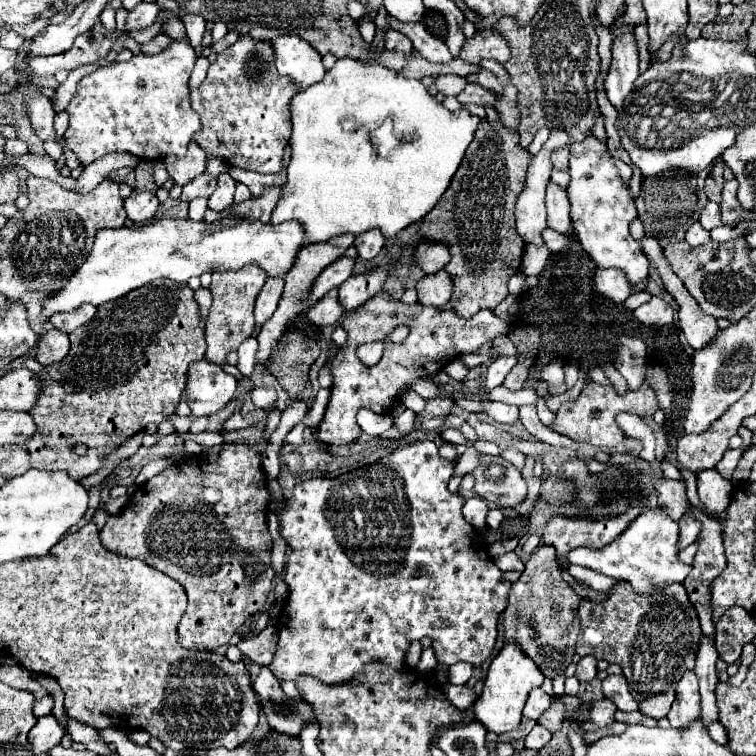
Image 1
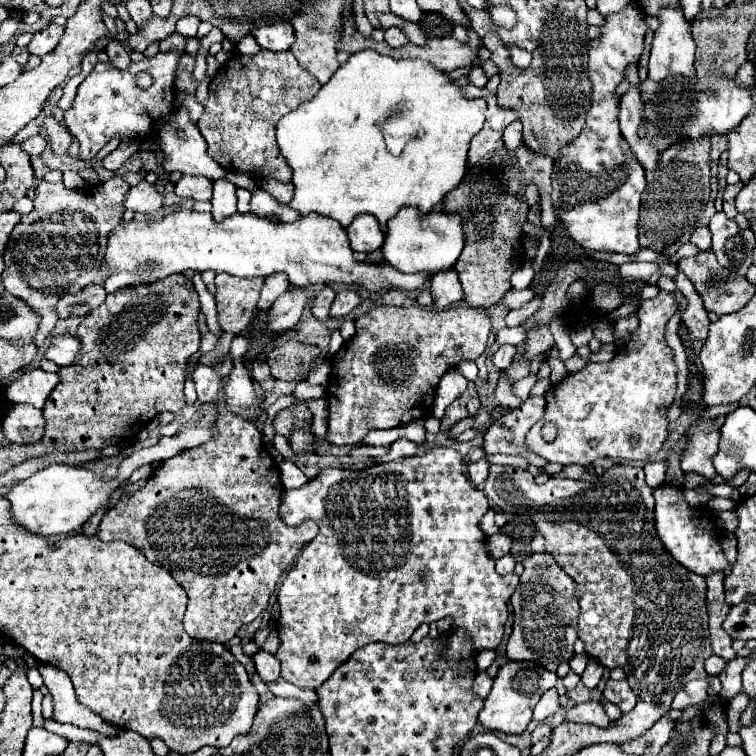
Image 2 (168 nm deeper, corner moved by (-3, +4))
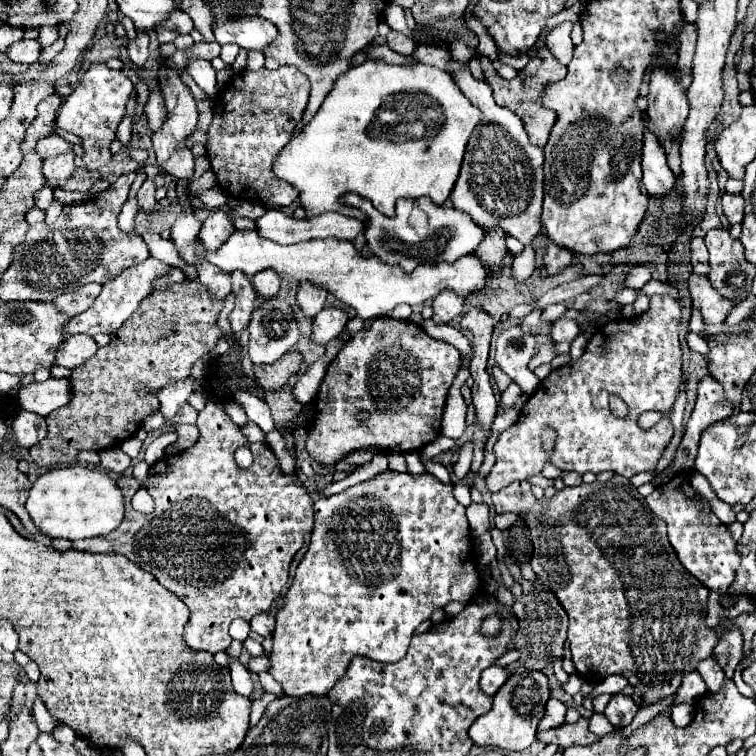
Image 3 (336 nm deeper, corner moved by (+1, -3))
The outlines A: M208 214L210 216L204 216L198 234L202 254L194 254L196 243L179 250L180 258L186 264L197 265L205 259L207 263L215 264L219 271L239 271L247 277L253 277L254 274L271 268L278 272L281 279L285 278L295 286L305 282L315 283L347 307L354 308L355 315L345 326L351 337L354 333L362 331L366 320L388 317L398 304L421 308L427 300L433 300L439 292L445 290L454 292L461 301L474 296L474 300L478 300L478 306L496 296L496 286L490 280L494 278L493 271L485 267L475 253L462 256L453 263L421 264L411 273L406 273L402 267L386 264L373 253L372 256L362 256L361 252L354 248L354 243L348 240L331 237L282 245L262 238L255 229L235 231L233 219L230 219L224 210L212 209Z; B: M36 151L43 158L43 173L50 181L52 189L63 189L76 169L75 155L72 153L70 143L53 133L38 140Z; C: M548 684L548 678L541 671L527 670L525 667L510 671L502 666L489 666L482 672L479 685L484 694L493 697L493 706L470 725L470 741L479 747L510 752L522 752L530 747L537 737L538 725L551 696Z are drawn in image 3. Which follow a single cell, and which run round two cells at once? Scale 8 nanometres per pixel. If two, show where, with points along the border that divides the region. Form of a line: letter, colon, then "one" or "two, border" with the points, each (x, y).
A: two, border (235, 231), (218, 248), (213, 250), (202, 248)
B: two, border (71, 153), (68, 151), (43, 159)
C: two, border (513, 671), (503, 684), (493, 696)

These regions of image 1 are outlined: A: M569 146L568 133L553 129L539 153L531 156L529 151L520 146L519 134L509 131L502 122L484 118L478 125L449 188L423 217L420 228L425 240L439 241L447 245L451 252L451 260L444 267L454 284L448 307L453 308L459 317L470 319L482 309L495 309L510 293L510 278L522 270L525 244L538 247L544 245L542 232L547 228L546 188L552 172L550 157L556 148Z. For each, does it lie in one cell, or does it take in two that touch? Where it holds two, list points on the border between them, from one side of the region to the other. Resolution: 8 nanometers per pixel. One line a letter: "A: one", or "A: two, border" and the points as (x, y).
A: two, border (532, 156), (526, 168), (523, 188), (518, 194), (513, 210), (516, 232), (525, 243)

